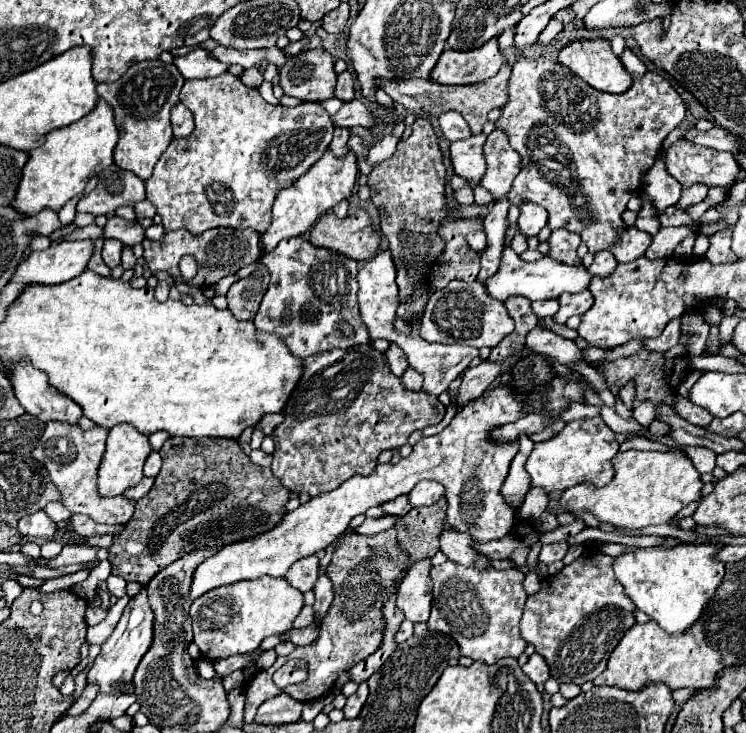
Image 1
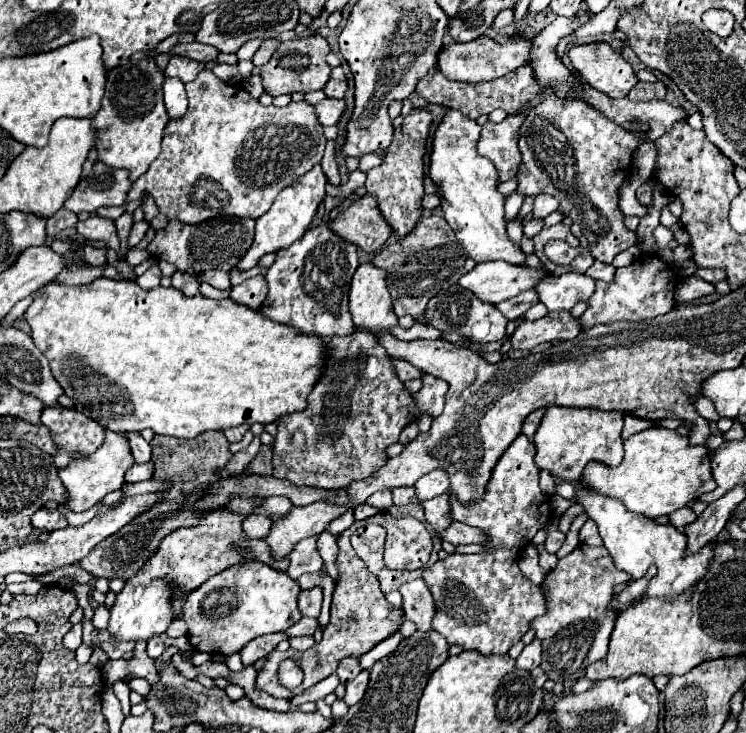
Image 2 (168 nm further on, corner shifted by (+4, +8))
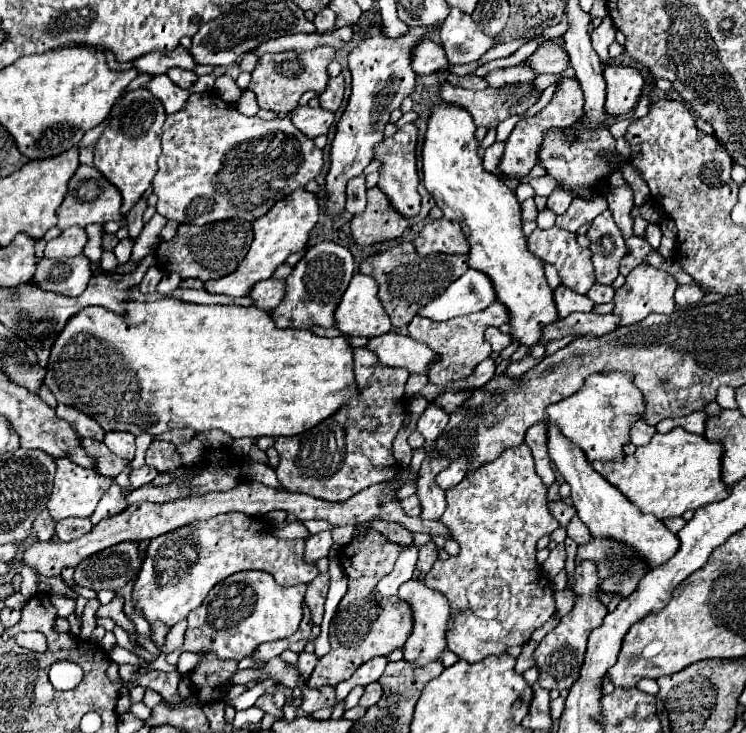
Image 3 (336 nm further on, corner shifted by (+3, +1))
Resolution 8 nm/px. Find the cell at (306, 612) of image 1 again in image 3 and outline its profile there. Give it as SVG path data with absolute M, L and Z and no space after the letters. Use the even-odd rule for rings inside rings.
M329 573L315 577L315 579L307 585L305 605L309 607L311 619L313 619L315 625L321 625L321 621L323 621L323 607L325 607L327 589L329 589Z

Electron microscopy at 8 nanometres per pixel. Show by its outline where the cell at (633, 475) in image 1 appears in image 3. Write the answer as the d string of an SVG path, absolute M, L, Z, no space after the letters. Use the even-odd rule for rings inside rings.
M675 427L669 433L655 433L647 445L637 447L637 451L633 455L627 455L623 463L593 461L591 465L613 487L617 487L631 503L635 503L641 513L651 513L663 521L667 517L681 517L689 509L697 511L699 507L705 507L709 503L723 501L729 495L729 489L721 481L721 451L723 451L721 443L711 443L701 435Z

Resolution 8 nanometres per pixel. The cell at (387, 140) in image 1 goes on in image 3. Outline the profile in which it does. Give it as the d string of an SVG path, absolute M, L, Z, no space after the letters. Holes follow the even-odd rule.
M362 173L353 177L349 183L347 183L347 205L345 209L351 213L351 215L357 215L357 213L363 213L367 205L367 187L365 185L365 175Z

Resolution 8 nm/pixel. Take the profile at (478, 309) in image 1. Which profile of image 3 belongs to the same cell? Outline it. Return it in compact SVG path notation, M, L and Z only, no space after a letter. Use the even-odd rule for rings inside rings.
M487 327L487 331L485 331L485 339L487 339L487 343L493 347L493 351L501 351L501 349L505 349L513 339L511 339L511 335L505 335L505 333L501 333L497 327Z

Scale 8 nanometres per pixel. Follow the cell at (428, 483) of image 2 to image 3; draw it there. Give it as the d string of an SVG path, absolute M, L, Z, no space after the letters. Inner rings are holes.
M459 457L455 463L451 463L445 471L441 471L435 479L435 485L439 485L441 489L451 489L455 487L459 481L465 479L465 473L467 473L467 459L465 457Z

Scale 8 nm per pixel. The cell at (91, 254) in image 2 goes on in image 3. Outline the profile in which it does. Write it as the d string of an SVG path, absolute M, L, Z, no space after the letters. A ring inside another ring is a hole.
M85 255L49 259L41 257L37 263L37 271L33 275L35 285L45 291L63 293L63 295L81 295L93 277L91 261Z

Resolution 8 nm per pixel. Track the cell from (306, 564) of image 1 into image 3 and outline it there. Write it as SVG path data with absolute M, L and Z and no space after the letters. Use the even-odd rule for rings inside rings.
M323 531L323 533L311 535L311 537L305 541L305 555L303 555L305 563L313 565L313 563L317 563L321 557L327 557L331 545L333 545L331 531Z

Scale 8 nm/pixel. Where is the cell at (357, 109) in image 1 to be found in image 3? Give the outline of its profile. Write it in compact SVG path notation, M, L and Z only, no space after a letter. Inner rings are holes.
M297 107L291 121L295 123L295 127L299 127L299 131L303 131L307 137L315 139L317 135L323 135L329 131L329 127L333 125L335 113L323 109L323 107Z

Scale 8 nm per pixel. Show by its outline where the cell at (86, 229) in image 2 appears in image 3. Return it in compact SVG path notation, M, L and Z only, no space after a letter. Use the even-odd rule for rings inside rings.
M69 227L65 229L59 237L51 239L45 247L45 255L51 259L59 259L59 257L75 257L79 253L83 253L87 245L87 235L83 227Z

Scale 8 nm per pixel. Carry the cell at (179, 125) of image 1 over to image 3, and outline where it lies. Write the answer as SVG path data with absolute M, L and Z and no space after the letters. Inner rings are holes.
M155 75L153 81L147 83L147 89L163 103L167 115L177 113L187 103L189 93L191 93L191 91L181 89L179 85L171 83L171 79L167 79L167 75Z

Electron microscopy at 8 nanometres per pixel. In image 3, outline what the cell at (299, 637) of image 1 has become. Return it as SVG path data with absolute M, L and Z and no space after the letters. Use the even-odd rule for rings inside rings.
M301 653L299 655L299 661L297 661L297 669L299 671L303 671L305 675L309 675L313 669L315 669L315 665L317 665L317 655L315 653Z

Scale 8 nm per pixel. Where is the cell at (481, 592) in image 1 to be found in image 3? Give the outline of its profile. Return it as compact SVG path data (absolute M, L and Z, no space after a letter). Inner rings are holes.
M521 443L503 451L495 461L485 463L473 475L463 479L457 487L445 493L447 509L441 515L441 523L451 529L451 538L461 545L457 557L447 561L437 561L431 571L425 575L423 583L431 589L441 591L451 605L451 619L447 623L447 649L457 653L459 659L467 663L483 661L489 655L503 655L509 647L525 645L531 639L531 633L545 625L545 621L555 613L553 589L547 587L549 579L545 577L545 587L541 587L541 573L536 559L537 539L553 533L559 523L547 507L547 487L541 483L535 473L535 463L531 449Z

